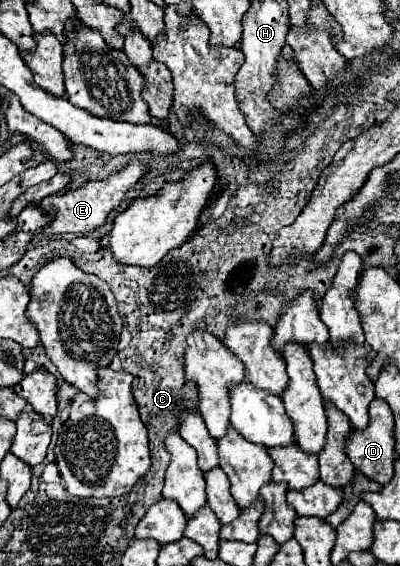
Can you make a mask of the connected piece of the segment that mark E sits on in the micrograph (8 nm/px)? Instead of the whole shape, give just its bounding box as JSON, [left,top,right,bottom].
[40,159,148,235]

